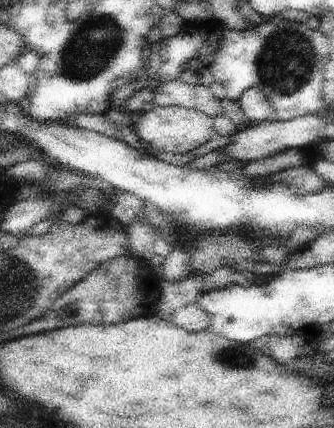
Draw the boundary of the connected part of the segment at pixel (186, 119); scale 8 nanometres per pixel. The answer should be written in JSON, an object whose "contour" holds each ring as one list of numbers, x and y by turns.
{"contour":[[155,106,151,112,145,112,139,120,137,120,137,134,139,138,149,144,153,150,159,152,173,152,173,154,185,154,191,152,195,148,205,144,209,140,218,136,213,118,208,114,203,114,195,109,178,106]]}

